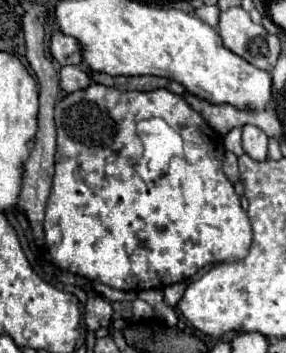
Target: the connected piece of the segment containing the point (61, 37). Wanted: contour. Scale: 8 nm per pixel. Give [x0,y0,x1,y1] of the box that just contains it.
[50,33,80,65]

